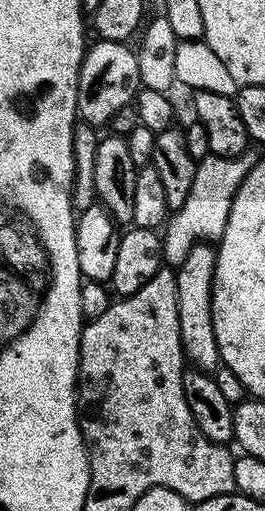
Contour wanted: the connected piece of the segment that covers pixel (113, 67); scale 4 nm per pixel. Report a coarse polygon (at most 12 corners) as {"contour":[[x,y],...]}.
{"contour":[[92,42],[78,77],[77,113],[110,124],[141,89],[127,43]]}

